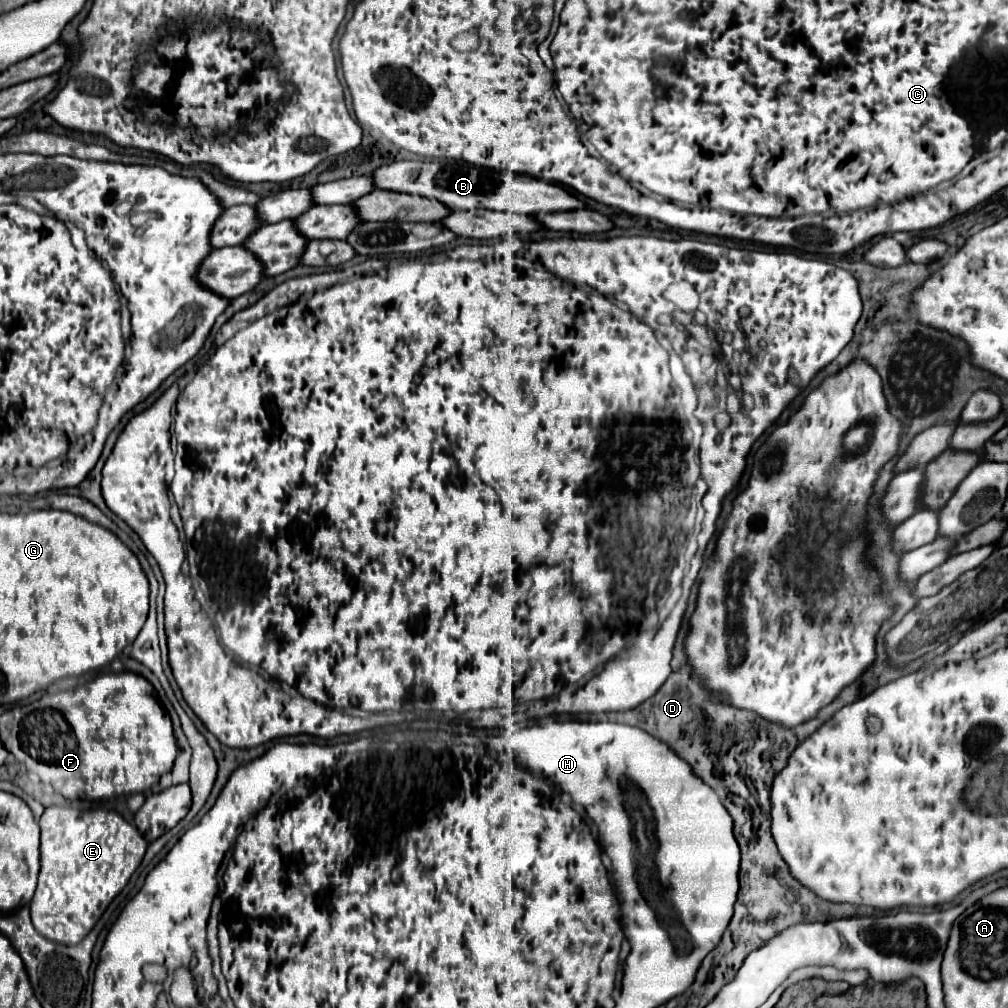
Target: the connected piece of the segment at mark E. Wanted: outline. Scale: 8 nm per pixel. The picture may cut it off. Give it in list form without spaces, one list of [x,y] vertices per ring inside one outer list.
[[[49,806],[45,808],[39,820],[40,835],[40,871],[39,884],[31,900],[31,920],[41,936],[59,944],[79,944],[87,932],[101,918],[109,902],[125,888],[131,874],[143,860],[147,850],[147,840],[141,832],[129,824],[119,812],[95,808],[91,812]]]

